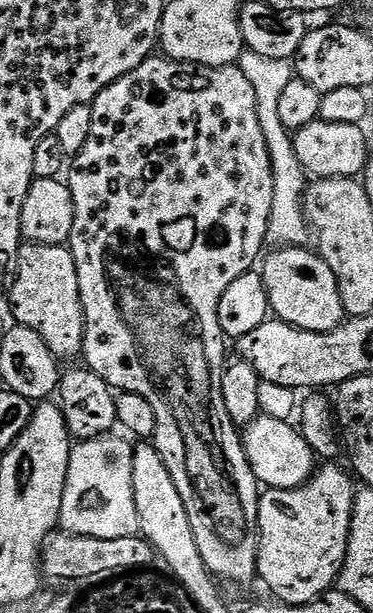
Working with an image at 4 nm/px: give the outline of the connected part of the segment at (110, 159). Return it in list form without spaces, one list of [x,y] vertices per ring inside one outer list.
[[[154,55],[139,67],[135,67],[135,71],[123,75],[106,87],[93,100],[91,108],[91,135],[87,135],[83,151],[79,151],[76,157],[72,158],[69,177],[67,173],[67,184],[73,196],[75,211],[67,248],[75,259],[75,271],[79,275],[79,295],[85,316],[85,338],[81,348],[83,361],[87,368],[105,380],[112,390],[143,395],[143,399],[151,403],[151,411],[155,411],[157,424],[152,440],[163,463],[167,463],[167,467],[173,472],[179,495],[183,495],[183,507],[187,507],[187,519],[191,519],[191,531],[195,531],[195,543],[199,543],[199,555],[203,555],[203,563],[214,578],[222,582],[234,581],[237,585],[245,585],[257,577],[259,482],[249,466],[242,434],[238,426],[233,424],[231,415],[227,415],[227,407],[223,407],[227,338],[219,327],[219,299],[223,299],[223,291],[227,291],[227,287],[231,287],[235,279],[250,272],[258,264],[262,256],[261,248],[267,245],[269,236],[273,172],[271,155],[263,139],[263,127],[259,127],[255,91],[251,83],[247,83],[247,75],[243,75],[237,65],[212,69],[206,65],[184,65],[181,61],[171,61],[164,56]]]

